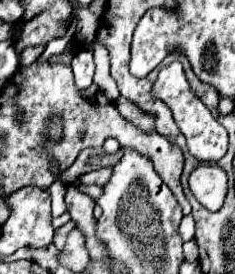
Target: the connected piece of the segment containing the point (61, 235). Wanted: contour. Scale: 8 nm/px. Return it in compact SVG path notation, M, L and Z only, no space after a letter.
M71 220L71 222L67 222L65 226L61 226L59 230L55 230L55 240L53 240L53 244L57 246L57 250L63 250L63 246L65 246L65 242L67 242L67 236L69 236L69 232L75 228L75 222Z

